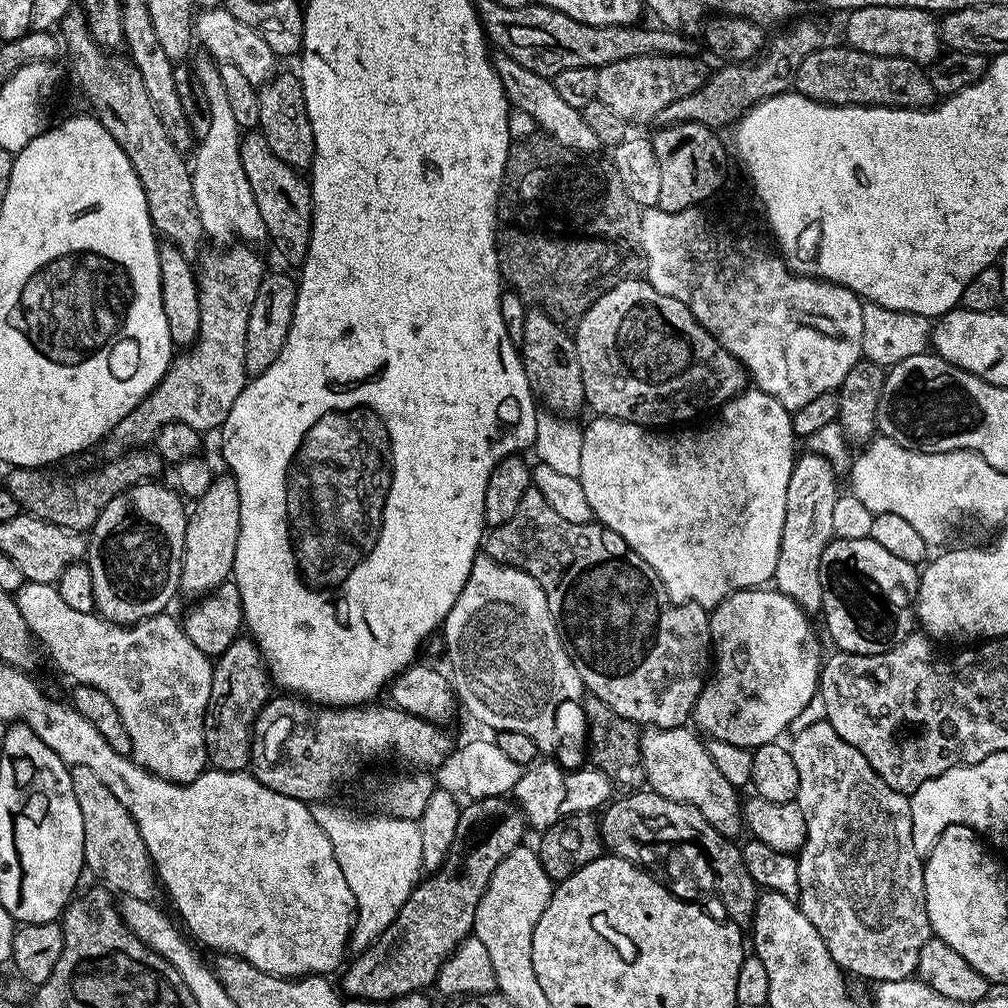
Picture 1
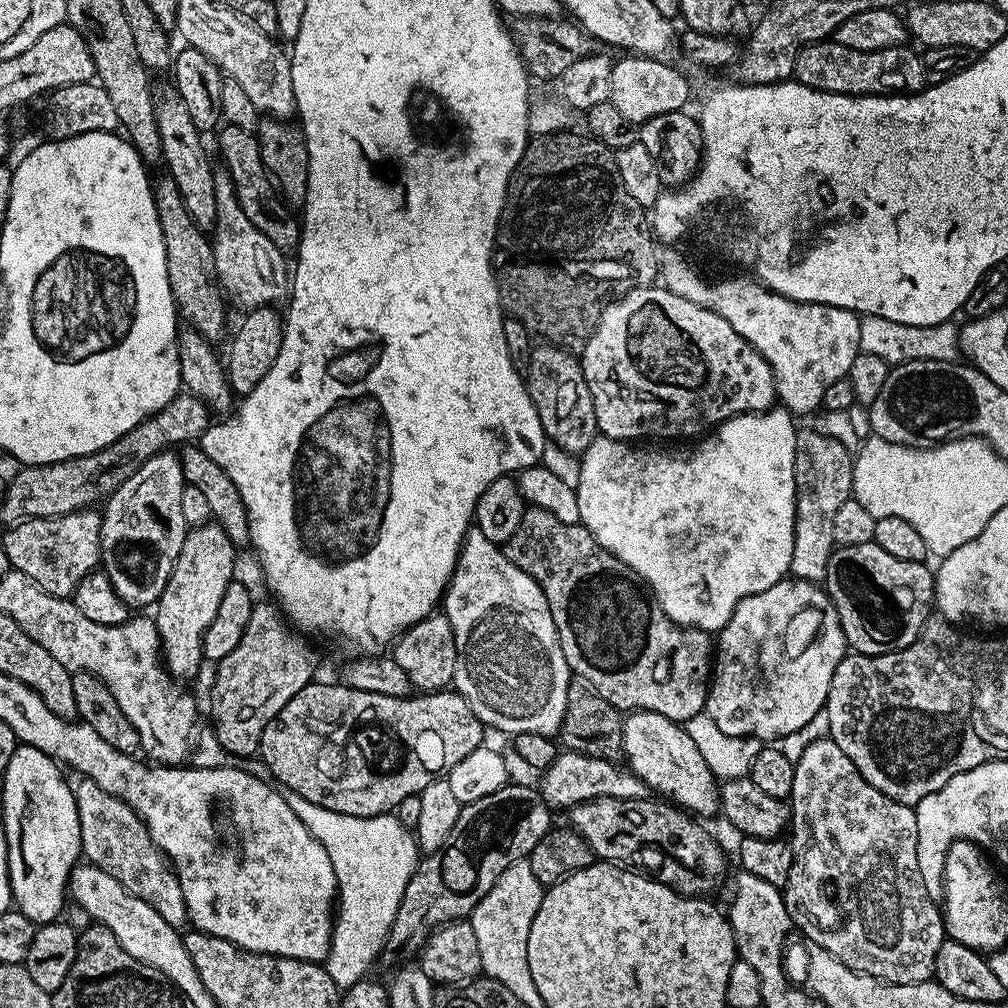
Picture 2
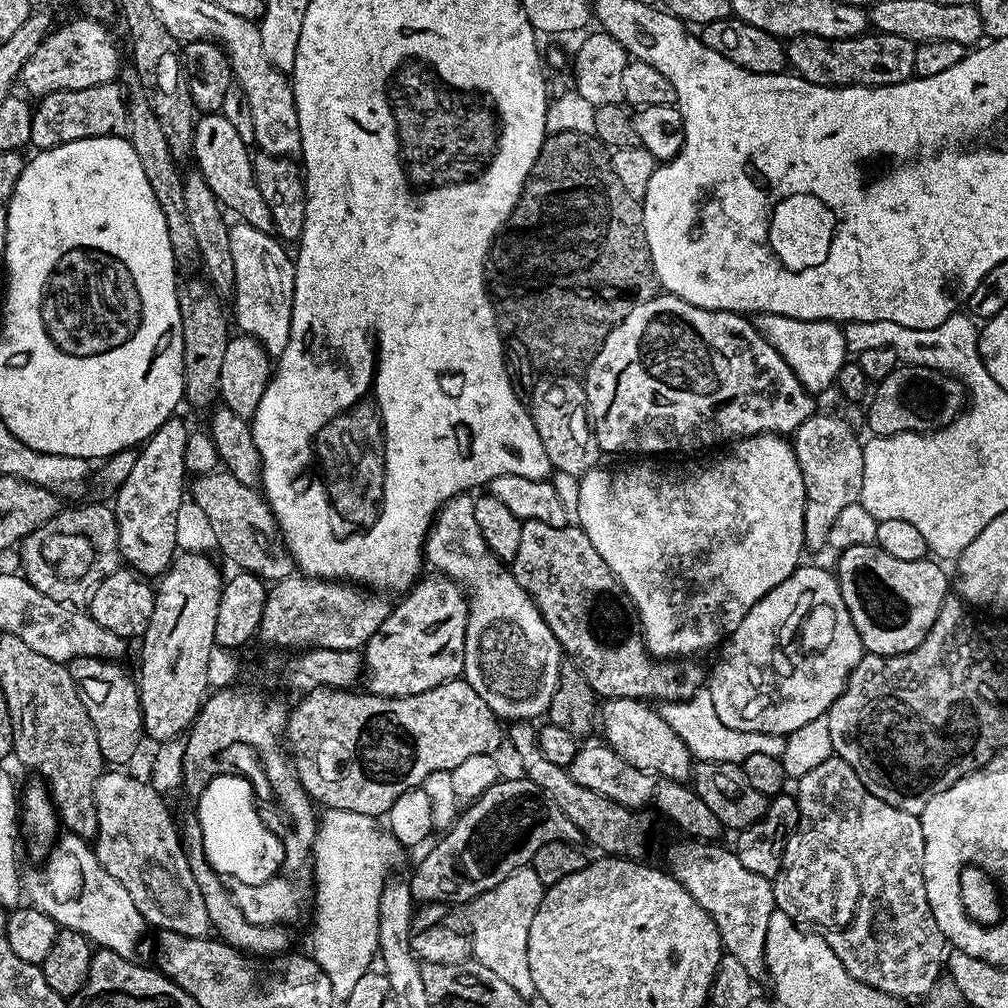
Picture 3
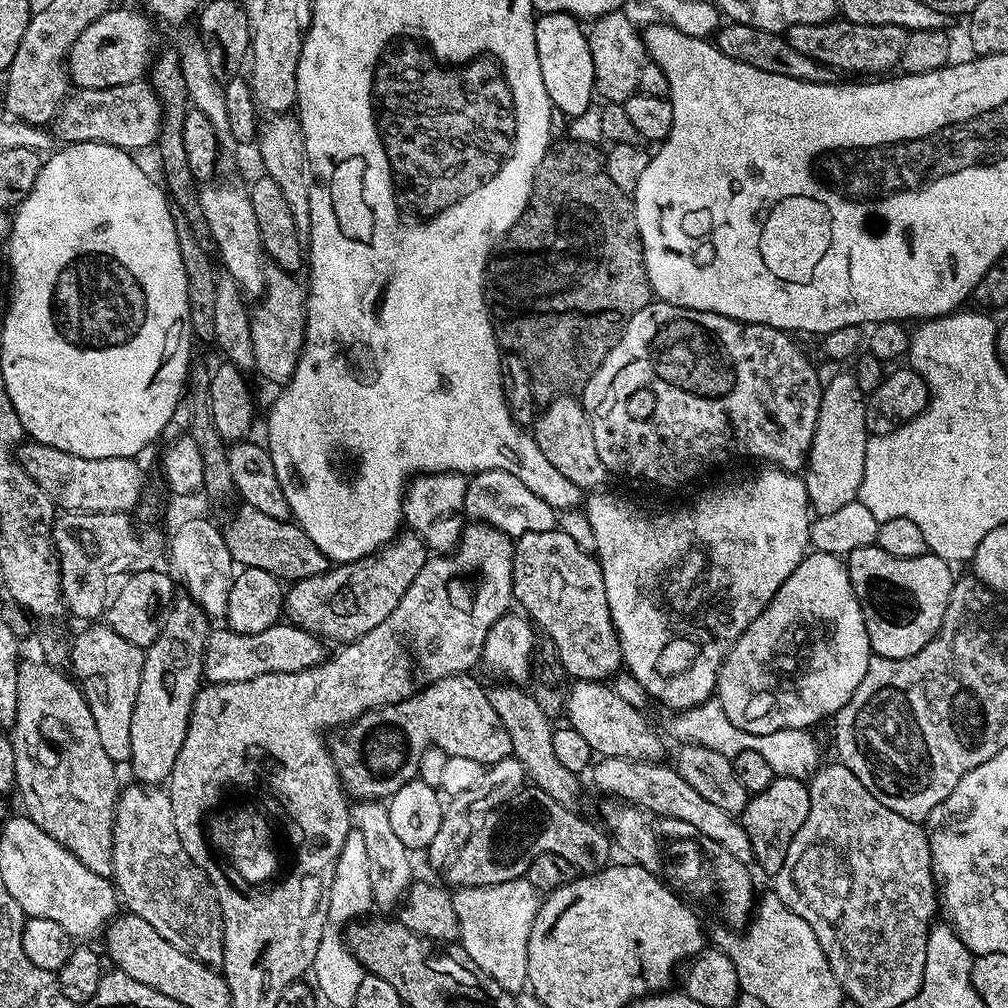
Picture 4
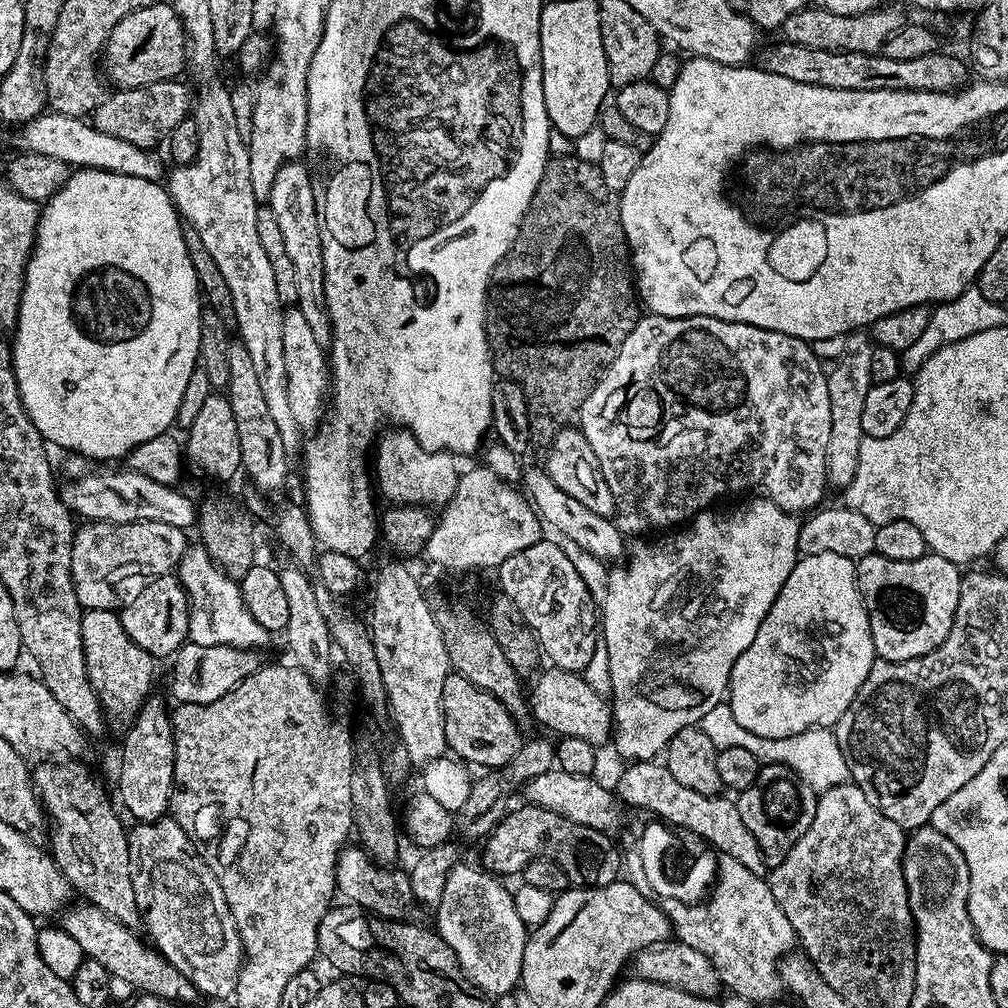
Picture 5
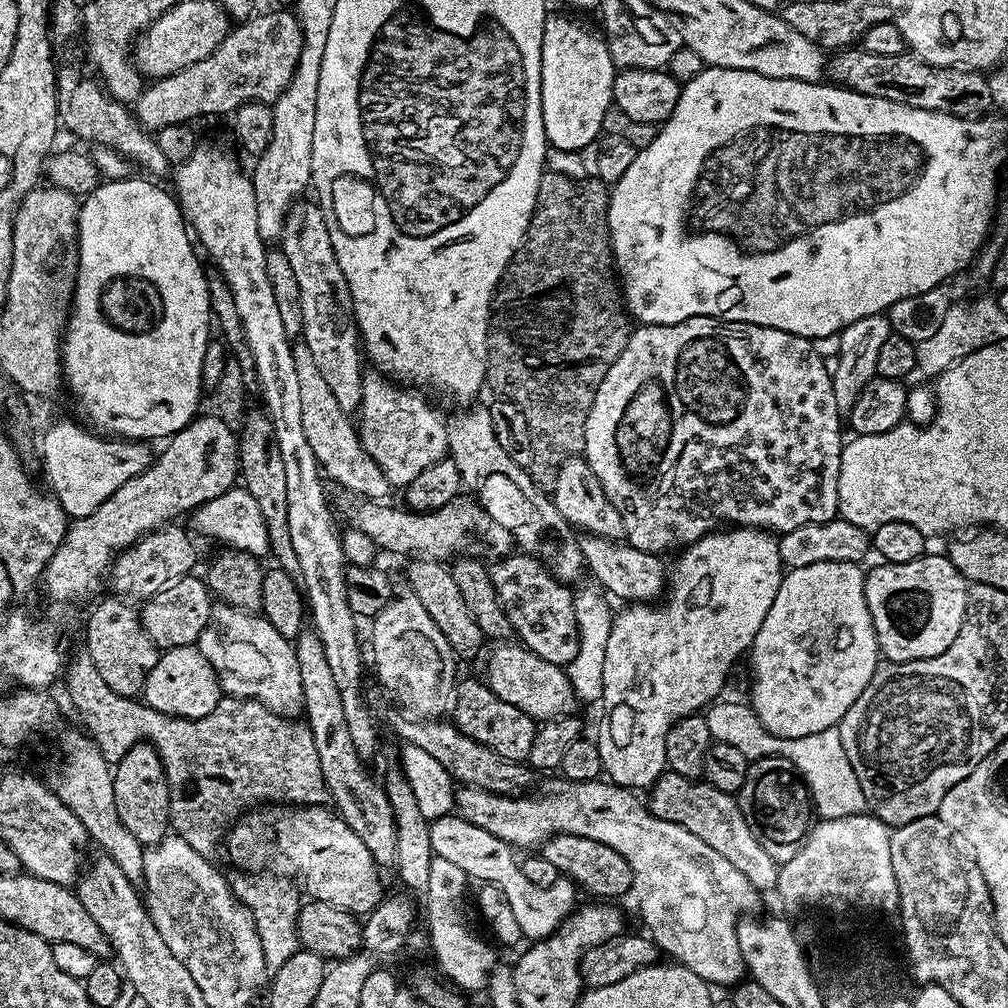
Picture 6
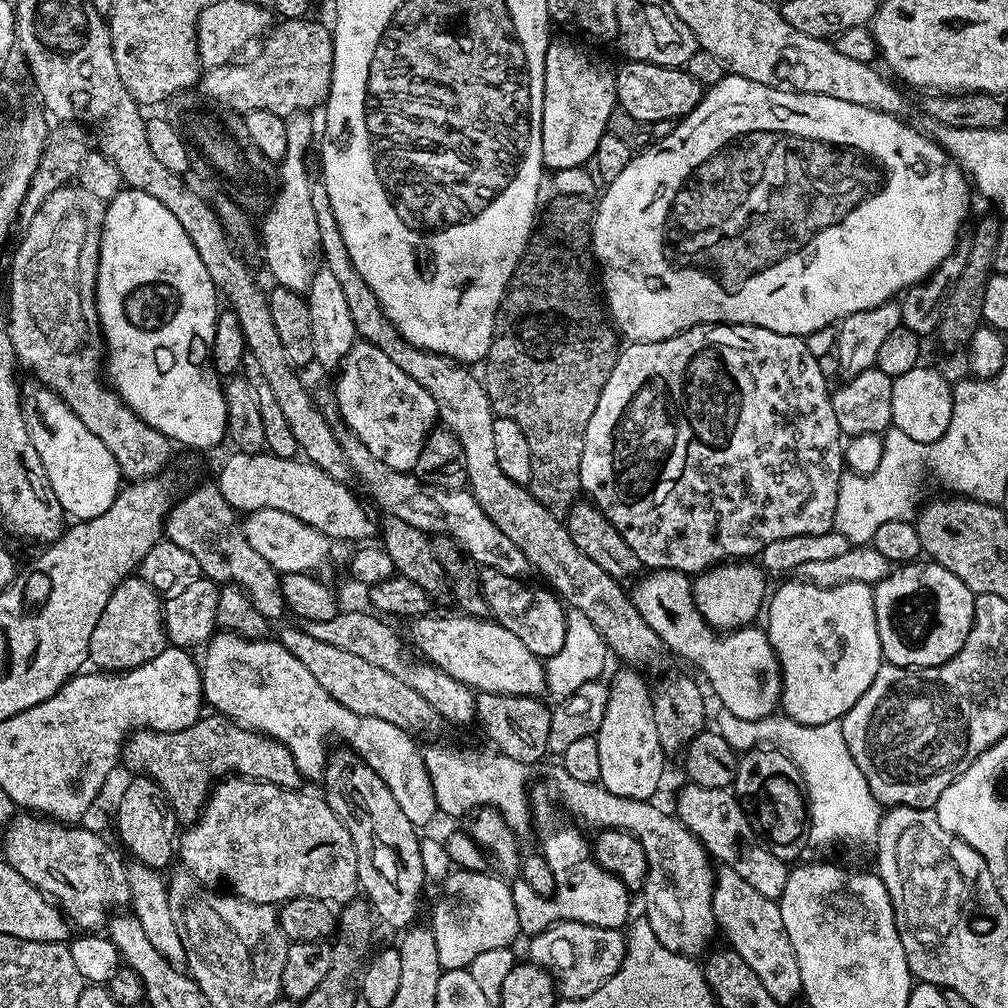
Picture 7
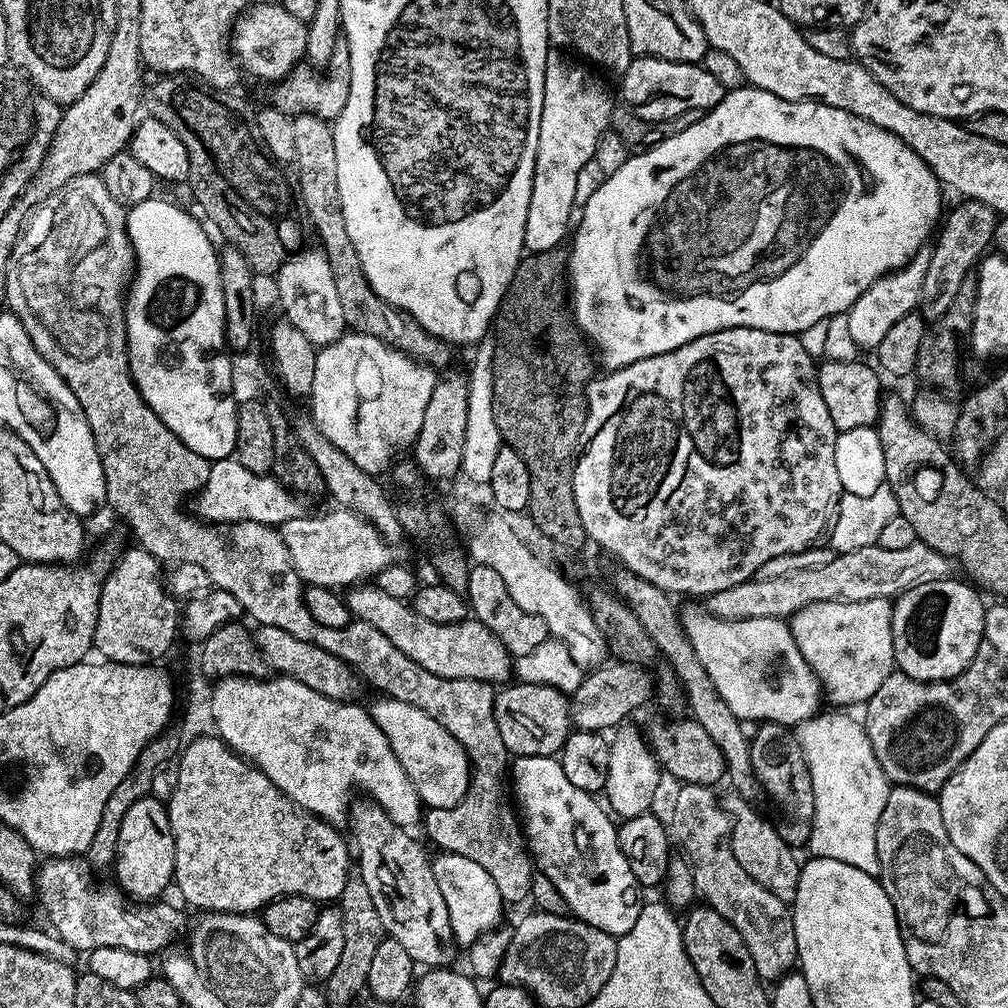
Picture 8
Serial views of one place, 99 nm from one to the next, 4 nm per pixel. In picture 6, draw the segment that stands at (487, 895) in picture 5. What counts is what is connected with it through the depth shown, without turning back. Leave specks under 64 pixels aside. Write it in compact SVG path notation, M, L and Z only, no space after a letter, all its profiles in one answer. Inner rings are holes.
M433 855L430 878L427 879L427 887L422 895L424 912L428 915L427 943L430 945L430 952L436 955L435 967L457 989L465 993L483 993L488 987L490 974L498 966L498 960L495 950L468 925L468 920L464 917L464 895L468 892L468 885L470 879L466 873L449 860Z

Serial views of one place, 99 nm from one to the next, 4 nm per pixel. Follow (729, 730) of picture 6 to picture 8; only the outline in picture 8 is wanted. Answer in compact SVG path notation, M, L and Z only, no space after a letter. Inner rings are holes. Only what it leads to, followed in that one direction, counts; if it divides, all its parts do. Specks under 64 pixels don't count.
M819 713L795 727L814 790L814 826L808 850L812 856L835 858L877 877L877 828L892 786L878 765L863 723L846 714Z

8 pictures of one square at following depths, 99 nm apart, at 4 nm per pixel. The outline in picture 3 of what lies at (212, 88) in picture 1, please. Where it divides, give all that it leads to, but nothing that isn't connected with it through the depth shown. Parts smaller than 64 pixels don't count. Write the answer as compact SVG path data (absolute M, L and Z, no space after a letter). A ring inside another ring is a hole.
M243 222L233 223L230 227L230 250L232 251L234 257L234 282L236 283L234 289L234 295L231 297L230 303L232 303L232 308L236 311L236 320L234 316L234 324L236 324L241 333L246 336L252 336L256 341L258 341L261 346L268 352L269 357L278 358L282 354L282 350L286 350L286 342L290 342L290 322L292 321L292 303L294 302L294 278L296 277L296 266L293 257L288 256L288 252L284 248L285 245L281 243L275 235L263 232L262 230L254 230L254 226L245 224Z

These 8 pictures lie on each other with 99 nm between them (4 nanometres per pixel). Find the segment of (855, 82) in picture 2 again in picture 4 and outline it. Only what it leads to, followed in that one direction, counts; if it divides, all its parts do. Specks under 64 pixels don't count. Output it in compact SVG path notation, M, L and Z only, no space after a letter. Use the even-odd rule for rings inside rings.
M843 18L828 20L825 24L789 24L786 33L794 50L822 62L827 68L841 68L844 72L876 72L872 74L888 74L899 65L908 34L902 26L866 26Z

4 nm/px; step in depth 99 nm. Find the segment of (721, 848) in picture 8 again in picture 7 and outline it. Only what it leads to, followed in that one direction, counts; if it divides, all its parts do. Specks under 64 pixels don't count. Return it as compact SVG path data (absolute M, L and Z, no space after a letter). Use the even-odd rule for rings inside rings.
M721 867L716 872L716 889L712 892L712 912L716 915L719 931L729 940L731 951L737 952L758 974L762 986L782 1006L788 1006L795 996L801 995L802 974L798 970L798 958L794 946L790 946L790 938L786 934L786 926L782 926L782 914L777 901L766 898L746 882L732 868Z

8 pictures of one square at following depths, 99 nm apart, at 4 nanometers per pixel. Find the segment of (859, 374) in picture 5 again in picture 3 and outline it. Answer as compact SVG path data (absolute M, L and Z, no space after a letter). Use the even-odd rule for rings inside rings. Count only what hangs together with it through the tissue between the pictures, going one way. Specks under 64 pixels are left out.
M813 414L810 418L806 418L806 422L802 422L802 426L798 426L794 435L790 440L793 450L796 452L798 458L798 466L802 470L802 482L804 483L804 546L805 549L824 548L828 543L828 535L834 526L834 521L838 519L838 513L848 504L854 504L859 501L862 494L862 458L864 457L864 446L861 437L856 437L856 432L843 420L840 416L820 416L820 414Z

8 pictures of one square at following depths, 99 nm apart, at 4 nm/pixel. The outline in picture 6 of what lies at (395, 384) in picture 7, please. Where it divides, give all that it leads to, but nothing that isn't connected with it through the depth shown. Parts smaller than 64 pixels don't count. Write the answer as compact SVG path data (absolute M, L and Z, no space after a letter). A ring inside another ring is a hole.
M376 370L367 373L361 388L361 404L358 411L360 440L370 458L378 462L382 474L386 474L389 485L406 486L414 482L414 478L418 478L422 470L434 466L434 462L449 455L448 426L445 417L440 417L416 393L419 391L401 386L391 379L382 378L381 373Z

